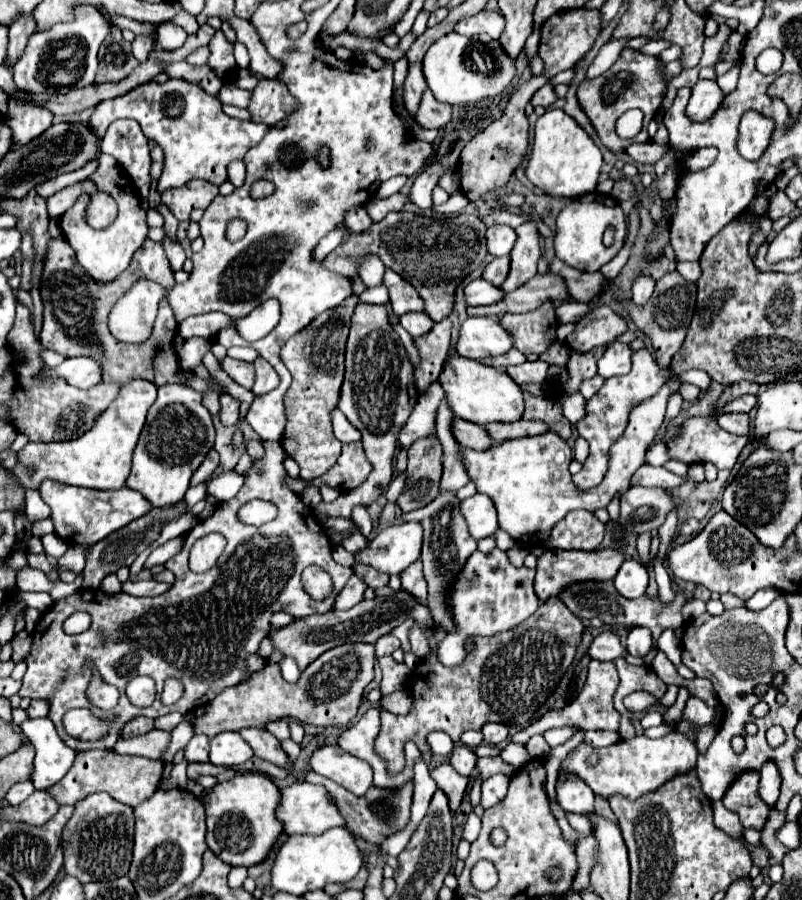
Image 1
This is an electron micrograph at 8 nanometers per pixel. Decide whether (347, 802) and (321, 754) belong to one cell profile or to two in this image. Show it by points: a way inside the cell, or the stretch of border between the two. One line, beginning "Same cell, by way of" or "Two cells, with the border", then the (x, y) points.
Two cells, with the border (310, 770), (333, 780), (336, 784), (343, 786), (356, 796), (363, 796), (373, 785)

